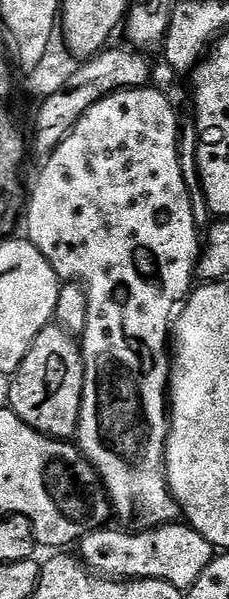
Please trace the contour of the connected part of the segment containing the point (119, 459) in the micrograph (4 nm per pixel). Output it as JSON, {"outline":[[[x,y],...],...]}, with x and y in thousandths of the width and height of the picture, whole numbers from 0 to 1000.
{"outline":[[[664,147],[511,149],[502,155],[428,165],[428,172],[410,172],[410,179],[393,179],[376,192],[341,199],[341,205],[271,232],[258,245],[231,255],[205,257],[197,269],[210,270],[179,279],[140,316],[131,309],[131,327],[114,336],[118,401],[210,434],[266,471],[354,472],[367,477],[367,491],[384,496],[376,546],[358,558],[367,664],[349,688],[341,741],[454,805],[454,815],[467,816],[489,838],[502,868],[524,868],[528,871],[511,871],[559,886],[747,876],[795,856],[782,836],[751,826],[751,815],[734,810],[734,786],[716,781],[716,755],[742,708],[742,558],[760,548],[760,524],[777,511],[821,501],[821,492],[847,481],[882,421],[882,389],[856,384],[865,371],[838,344],[838,324],[786,270],[786,195],[769,190],[747,165],[707,150]]]}

